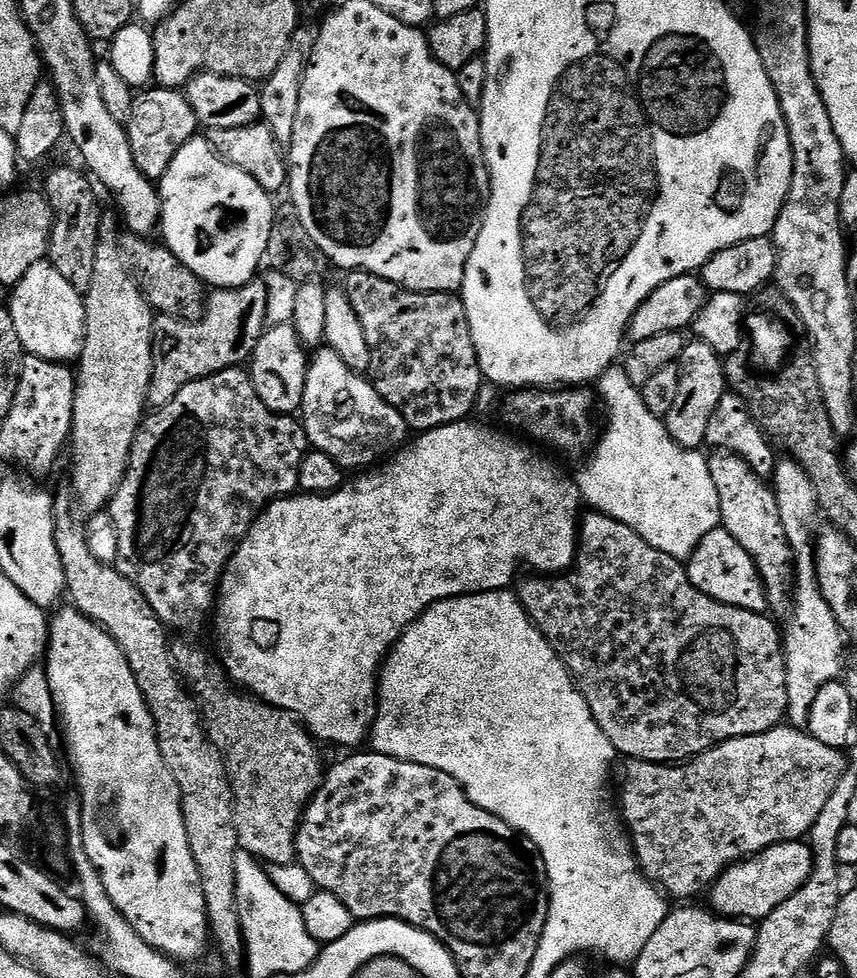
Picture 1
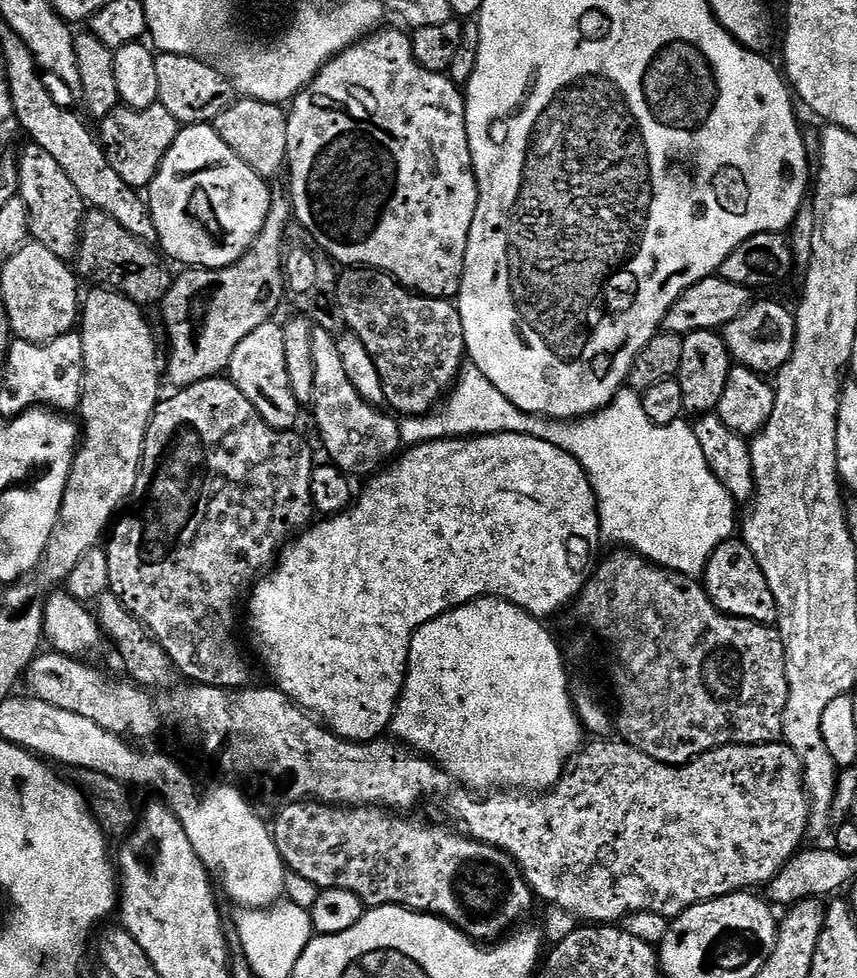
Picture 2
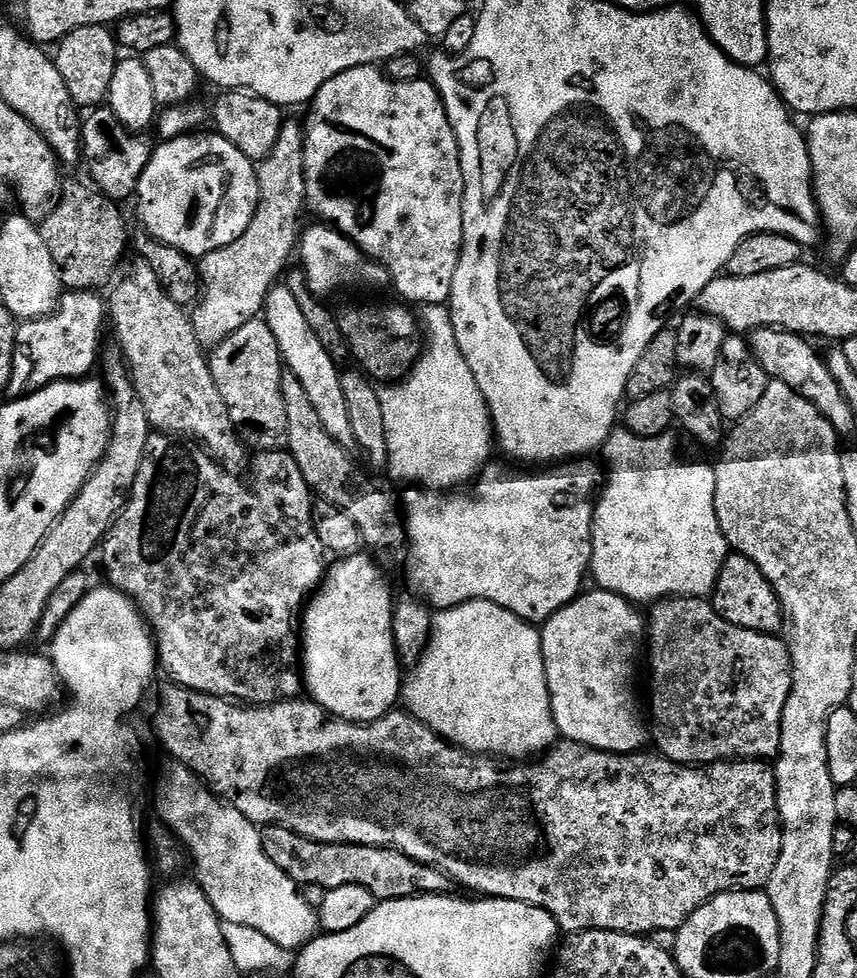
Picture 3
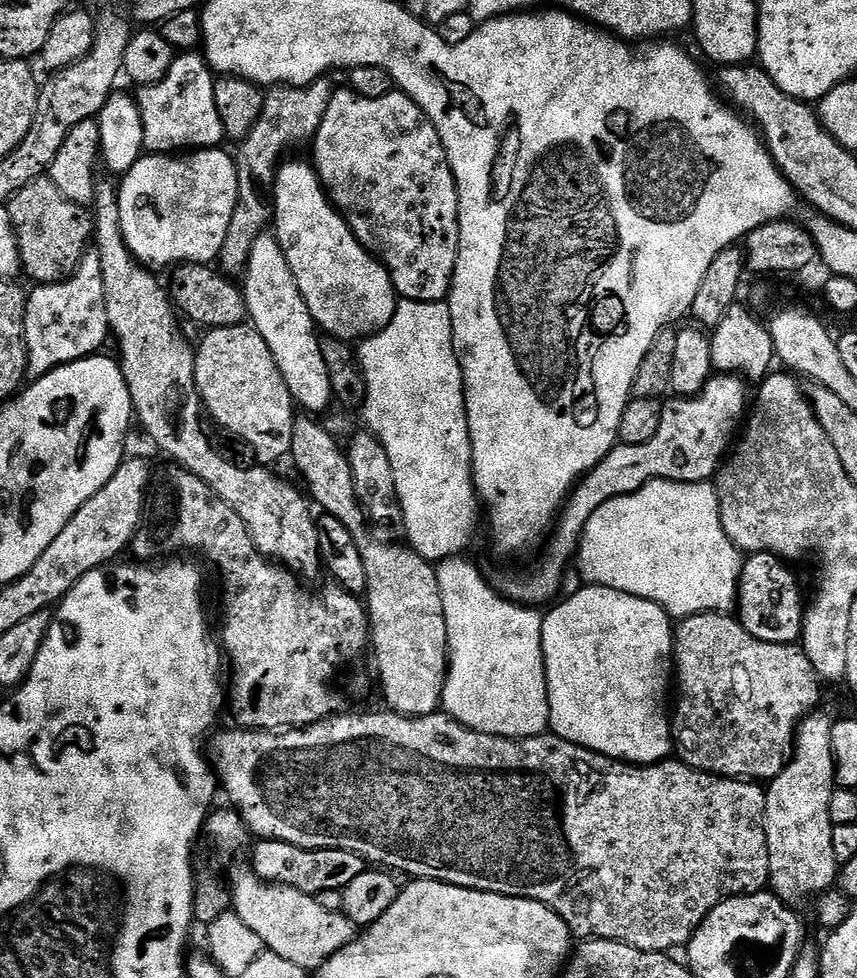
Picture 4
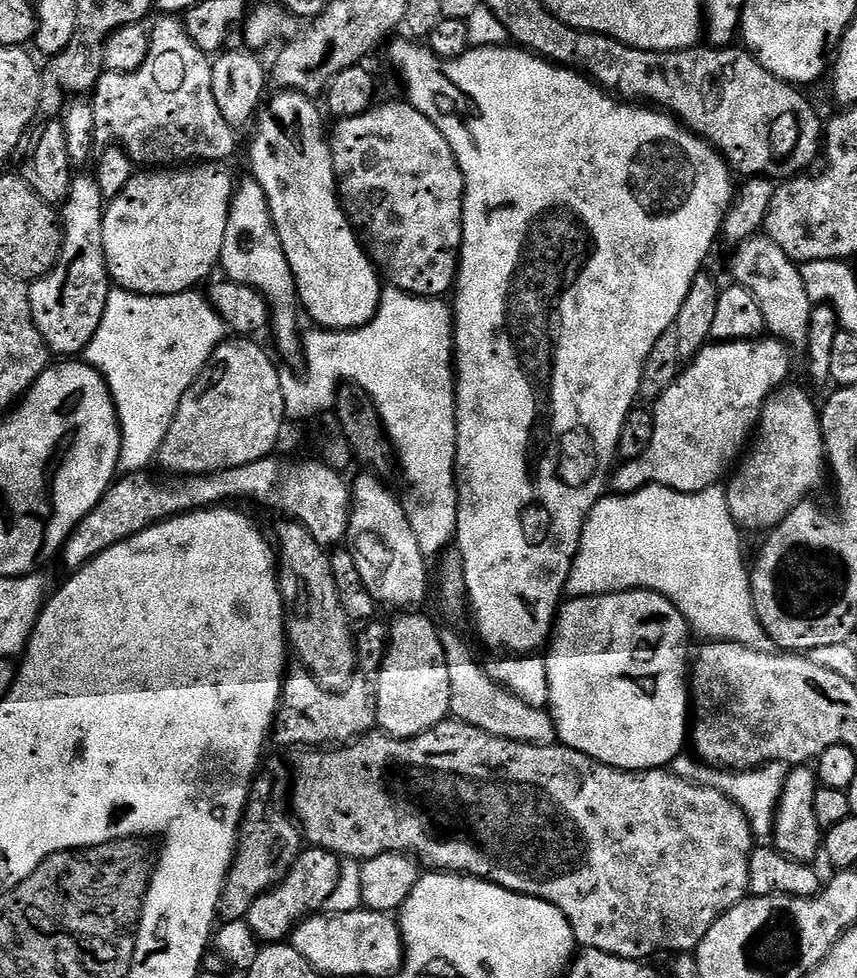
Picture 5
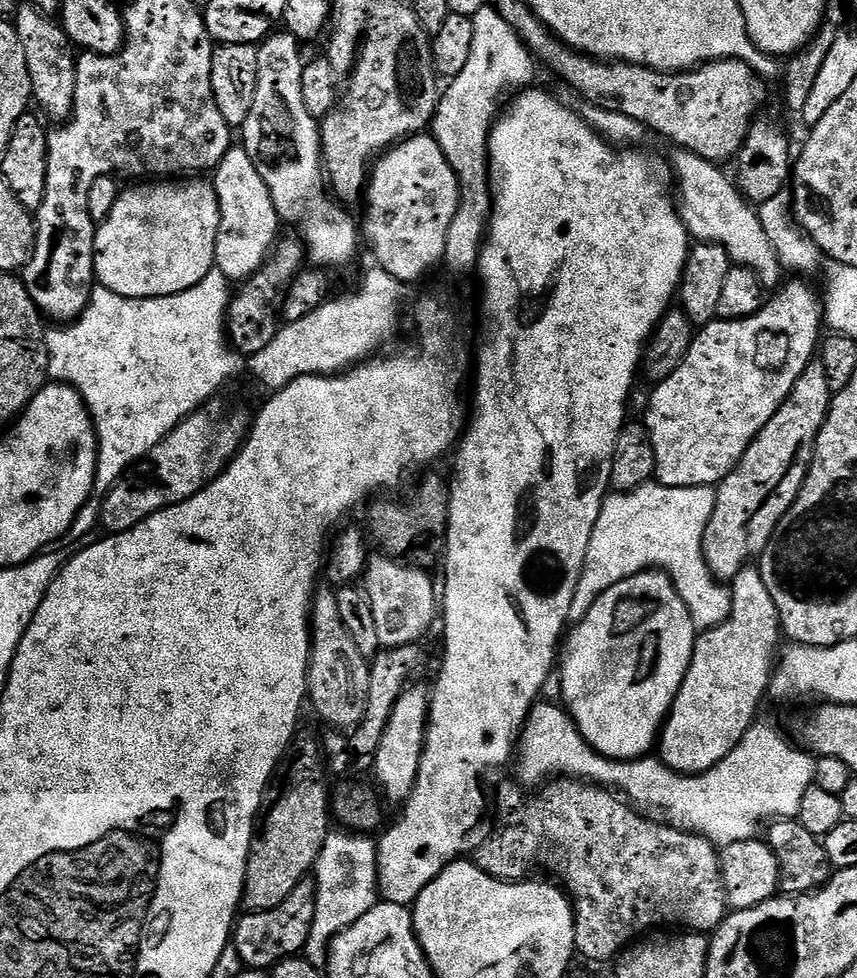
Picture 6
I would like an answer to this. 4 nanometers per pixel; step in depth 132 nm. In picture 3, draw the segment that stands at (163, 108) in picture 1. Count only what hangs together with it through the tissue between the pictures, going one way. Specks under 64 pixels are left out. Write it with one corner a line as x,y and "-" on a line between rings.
107,106
91,109
83,117
80,126
82,164
88,167
93,180
91,183
101,194
117,202
131,201
135,197
138,182
154,151
153,141
148,141
148,138
147,135
137,134
122,126
122,122
118,122
118,118

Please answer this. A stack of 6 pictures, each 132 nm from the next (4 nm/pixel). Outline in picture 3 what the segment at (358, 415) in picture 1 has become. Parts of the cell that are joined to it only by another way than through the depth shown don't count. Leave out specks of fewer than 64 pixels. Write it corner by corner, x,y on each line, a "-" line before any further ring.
277,286
268,291
268,301
264,303
263,319
267,320
270,330
280,347
280,358
284,361
287,371
302,382
306,395
318,413
322,426
326,426
326,434
334,438
343,448
352,450
356,448
354,430
350,430
350,414
346,414
346,398
342,394
342,375
337,361
322,350
322,342
318,342
318,334
310,330
310,322
306,322
306,314
298,306
298,295
288,288

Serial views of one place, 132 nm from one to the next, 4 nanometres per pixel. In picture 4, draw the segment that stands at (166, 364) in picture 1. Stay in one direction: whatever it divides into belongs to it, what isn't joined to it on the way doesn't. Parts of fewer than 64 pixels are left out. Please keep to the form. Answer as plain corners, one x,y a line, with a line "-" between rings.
321,78
302,88
272,86
267,89
260,120
239,145
240,153
235,153
234,156
240,179
238,202
234,218
230,222
230,230
226,230
226,242
222,242
218,257
219,267
229,277
236,278
243,273
254,242
265,235
267,228
264,227
273,223
272,187
276,170
285,159
284,152
306,143
307,140
308,143
315,141
316,131
322,118
326,118
326,106
330,106
334,91
334,85
330,81
331,79

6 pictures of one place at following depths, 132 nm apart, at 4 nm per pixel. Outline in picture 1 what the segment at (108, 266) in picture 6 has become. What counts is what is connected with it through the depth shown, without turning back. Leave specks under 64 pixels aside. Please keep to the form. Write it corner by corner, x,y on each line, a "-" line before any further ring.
193,138
174,154
174,162
166,174
158,181
160,189
160,226
159,235
164,247
169,248
178,259
205,285
217,288
240,288
257,279
260,263
265,263
270,242
270,226
274,222
273,197
250,174
242,174
238,166
230,166
213,150
212,143
206,138

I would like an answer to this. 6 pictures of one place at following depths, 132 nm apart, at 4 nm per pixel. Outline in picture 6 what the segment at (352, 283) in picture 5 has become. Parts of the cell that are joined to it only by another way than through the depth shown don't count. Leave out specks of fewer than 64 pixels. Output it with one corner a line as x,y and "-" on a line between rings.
286,30
269,35
259,45
258,90
254,94
254,110
250,110
250,118
246,118
242,129
242,146
254,162
254,170
262,174
262,182
266,182
270,198
274,198
281,221
300,227
298,236
306,249
307,259
321,270
333,270
346,267
355,258
358,224
326,191
326,173
320,155
320,125
317,117
306,110
302,98
306,60
300,57
300,48
301,41

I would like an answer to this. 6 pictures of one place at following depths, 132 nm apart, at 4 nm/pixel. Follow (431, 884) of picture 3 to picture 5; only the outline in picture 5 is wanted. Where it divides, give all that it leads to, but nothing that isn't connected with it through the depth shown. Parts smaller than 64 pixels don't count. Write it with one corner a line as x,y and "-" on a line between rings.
311,846
301,850
284,879
266,895
259,896
254,906
250,906
246,921
259,943
266,945
287,941
301,920
319,913
327,905
330,894
334,894
341,871
342,860
335,852

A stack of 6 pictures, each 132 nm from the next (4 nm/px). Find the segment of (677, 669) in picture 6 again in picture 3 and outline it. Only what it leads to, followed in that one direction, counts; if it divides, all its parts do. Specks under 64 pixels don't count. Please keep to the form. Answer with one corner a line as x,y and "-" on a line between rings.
603,590
585,591
583,594
570,601
562,610
558,610
549,620
545,620
539,629
540,641
542,642
542,658
544,659
544,669
546,670
546,682
548,683
548,693
552,703
552,713
556,723
557,733
564,740
572,740
582,746
597,748
603,752
618,752
621,754
636,754
640,748
646,744
646,720
640,717
640,708
636,705
636,655
641,655
642,645
646,640
646,620
642,615
641,609
633,601
627,600
625,596
619,596
613,592

